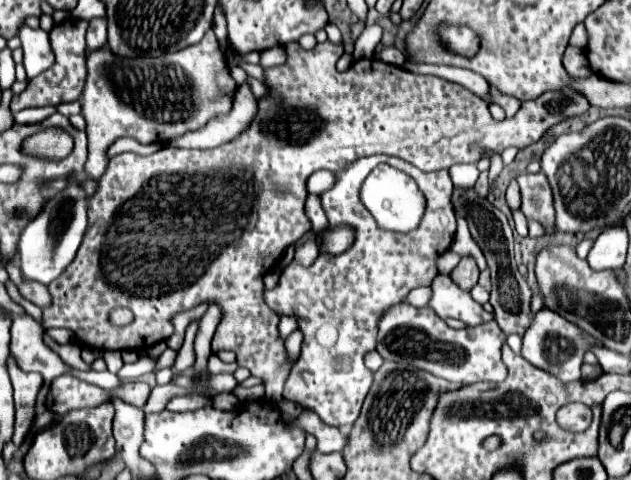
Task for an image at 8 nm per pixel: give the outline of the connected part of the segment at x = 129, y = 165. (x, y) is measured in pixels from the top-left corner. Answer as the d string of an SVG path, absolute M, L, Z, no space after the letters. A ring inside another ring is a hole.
M326 40L322 44L316 44L312 50L304 50L298 42L290 42L288 46L284 46L284 50L288 54L286 64L280 64L280 66L264 70L266 84L272 88L272 92L266 98L258 100L258 116L254 118L252 126L244 134L234 138L232 142L228 142L224 146L218 146L214 150L180 150L180 148L174 148L174 146L164 146L164 148L160 148L158 152L154 152L150 156L140 156L140 154L134 154L134 152L122 152L122 154L118 154L118 156L114 156L110 160L108 170L98 180L100 188L98 188L98 192L92 196L92 200L88 204L88 230L84 234L84 242L80 244L80 250L76 252L76 258L72 260L68 270L64 270L64 274L60 274L60 278L56 278L56 282L48 284L48 290L52 294L52 308L48 308L42 313L42 326L45 329L70 328L74 332L78 344L94 346L98 350L138 350L140 346L142 346L142 350L146 350L148 346L152 346L152 344L156 344L160 340L168 340L174 334L174 326L172 326L170 318L174 314L178 314L180 310L190 310L190 308L194 308L198 304L204 304L204 302L206 304L216 304L216 306L222 308L222 320L220 320L220 324L218 324L211 342L212 352L216 353L218 350L232 350L232 352L236 352L238 366L244 366L244 368L248 368L252 372L252 376L262 378L264 386L266 386L266 398L278 402L278 400L282 400L284 382L286 382L286 378L290 374L292 362L290 362L290 356L286 352L284 340L278 334L280 316L274 310L270 310L270 306L264 302L264 290L266 290L264 288L264 276L276 266L276 262L282 258L284 250L290 244L294 244L296 240L300 240L302 234L306 234L310 230L310 226L312 226L308 222L308 216L304 214L304 202L306 202L306 196L308 196L306 180L308 180L310 174L314 174L316 170L340 172L348 164L356 162L360 156L370 156L370 154L392 154L392 156L398 156L398 158L402 158L406 162L412 162L414 166L418 166L424 172L444 170L444 168L450 168L452 164L458 164L458 162L474 164L486 152L488 154L490 152L498 152L500 154L508 146L526 148L532 142L540 140L542 134L550 126L562 122L568 116L582 114L582 112L586 112L590 108L588 100L582 94L578 94L578 92L574 92L570 88L564 88L564 90L556 90L556 92L544 92L536 100L526 100L526 102L522 102L522 106L516 112L516 116L504 118L502 122L496 122L490 116L490 112L488 112L488 104L480 96L476 96L474 92L466 90L464 86L448 82L444 78L412 74L412 72L408 72L408 70L404 70L400 66L392 66L392 64L378 62L378 60L358 60L348 72L338 72L336 70L336 62L344 54L344 46L342 44L332 44L330 40ZM114 306L130 308L134 312L134 322L124 326L124 328L112 326L108 322L108 314L110 314L110 310Z

